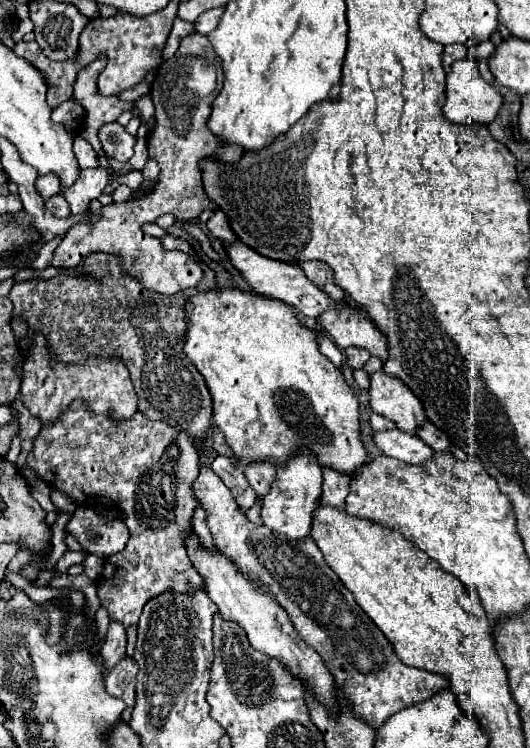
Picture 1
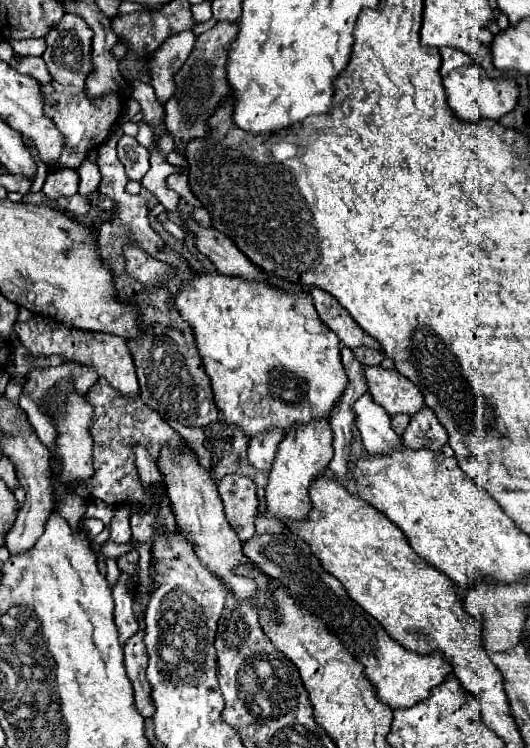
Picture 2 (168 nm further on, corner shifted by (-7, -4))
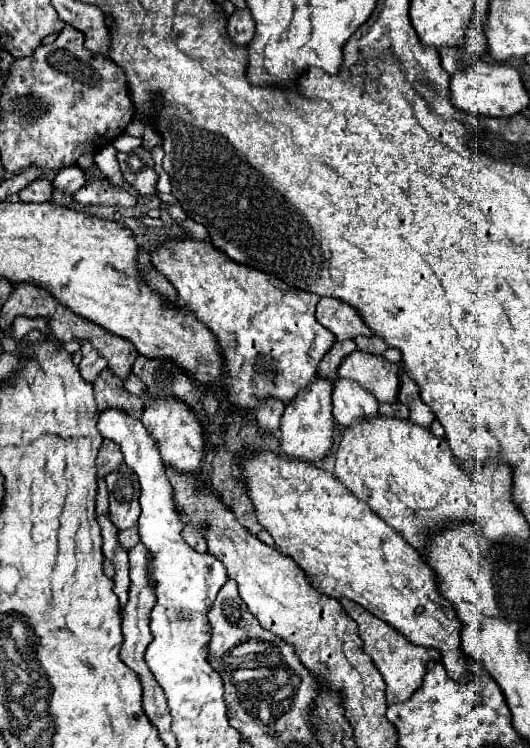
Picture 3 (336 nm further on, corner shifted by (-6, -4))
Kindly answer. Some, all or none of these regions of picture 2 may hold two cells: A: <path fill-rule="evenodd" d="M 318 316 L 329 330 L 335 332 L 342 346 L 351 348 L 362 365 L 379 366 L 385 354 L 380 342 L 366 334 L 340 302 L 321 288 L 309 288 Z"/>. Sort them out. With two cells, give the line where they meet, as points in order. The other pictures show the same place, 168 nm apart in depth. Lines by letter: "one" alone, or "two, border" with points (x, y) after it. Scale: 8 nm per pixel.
A: two, border (352, 349), (362, 344), (380, 350)

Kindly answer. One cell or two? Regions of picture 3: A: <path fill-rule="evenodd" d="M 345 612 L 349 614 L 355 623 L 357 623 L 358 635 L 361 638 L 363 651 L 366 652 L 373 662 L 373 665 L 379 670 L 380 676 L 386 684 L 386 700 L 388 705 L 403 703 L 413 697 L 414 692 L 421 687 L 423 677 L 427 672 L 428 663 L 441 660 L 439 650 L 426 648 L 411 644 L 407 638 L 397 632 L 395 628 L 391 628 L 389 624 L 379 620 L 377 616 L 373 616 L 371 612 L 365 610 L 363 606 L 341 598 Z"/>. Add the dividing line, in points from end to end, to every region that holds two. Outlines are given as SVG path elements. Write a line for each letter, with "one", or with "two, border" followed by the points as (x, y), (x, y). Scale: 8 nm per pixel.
A: one

